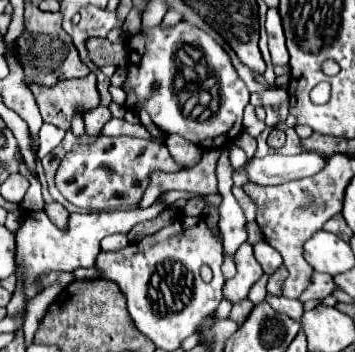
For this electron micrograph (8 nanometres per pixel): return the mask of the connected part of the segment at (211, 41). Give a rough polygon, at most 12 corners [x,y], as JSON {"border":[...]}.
{"border":[[189,22],[129,36],[127,110],[203,150],[241,134],[249,90]]}

